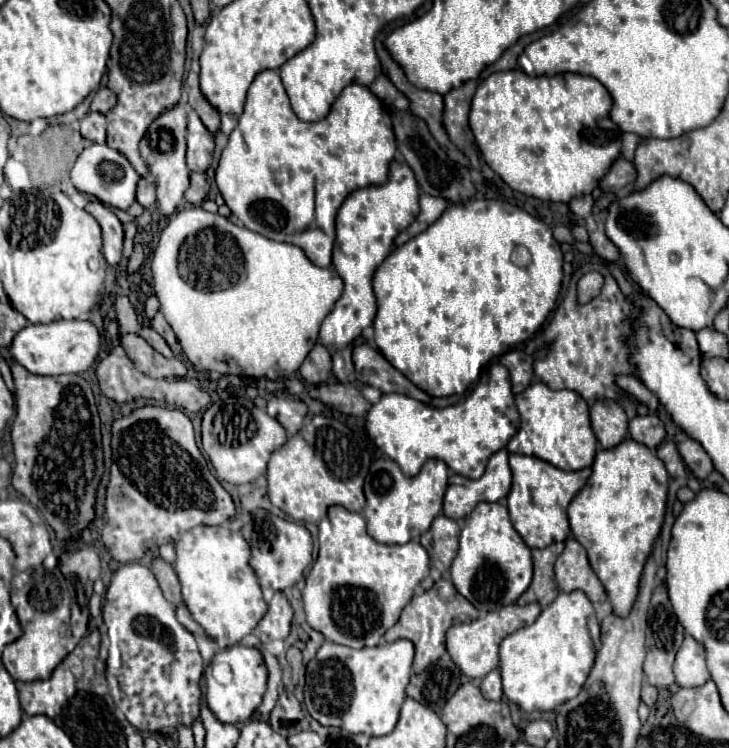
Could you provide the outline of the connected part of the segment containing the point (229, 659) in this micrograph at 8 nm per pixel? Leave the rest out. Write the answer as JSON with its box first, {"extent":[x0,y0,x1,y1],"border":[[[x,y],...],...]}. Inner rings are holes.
{"extent":[205,644,267,724],"border":[[[235,644],[227,650],[221,650],[213,656],[211,664],[205,668],[207,676],[207,696],[205,702],[213,714],[225,724],[243,724],[247,722],[255,708],[261,704],[261,698],[267,688],[267,668],[263,654],[257,648]]]}

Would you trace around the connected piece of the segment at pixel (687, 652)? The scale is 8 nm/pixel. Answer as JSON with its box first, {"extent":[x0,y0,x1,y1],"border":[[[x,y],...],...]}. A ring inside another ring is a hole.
{"extent":[673,636,711,688],"border":[[[685,636],[681,648],[677,650],[673,670],[677,684],[683,688],[701,686],[711,678],[705,666],[705,648],[701,648],[701,644],[693,636]]]}

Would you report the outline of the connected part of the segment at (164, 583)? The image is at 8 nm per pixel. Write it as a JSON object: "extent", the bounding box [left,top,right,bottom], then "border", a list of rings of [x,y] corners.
{"extent":[151,556,181,604],"border":[[[155,556],[153,558],[153,564],[151,564],[151,570],[165,594],[165,598],[171,602],[171,604],[179,604],[181,602],[181,584],[177,580],[177,574],[173,570],[171,564],[167,564],[161,556]]]}

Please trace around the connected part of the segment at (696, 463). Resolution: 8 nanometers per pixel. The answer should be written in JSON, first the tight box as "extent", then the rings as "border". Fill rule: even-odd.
{"extent":[677,438,713,480],"border":[[[687,438],[687,440],[679,442],[679,444],[677,444],[677,450],[679,450],[681,458],[685,460],[687,468],[691,470],[691,474],[693,474],[697,480],[705,480],[705,478],[713,472],[711,458],[709,458],[707,452],[701,448],[701,444],[697,444],[695,440]]]}

